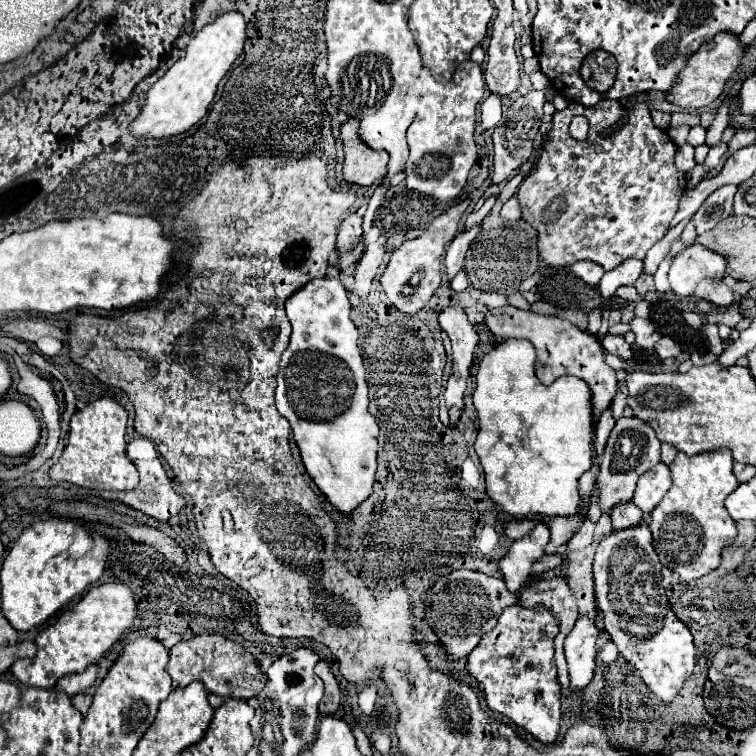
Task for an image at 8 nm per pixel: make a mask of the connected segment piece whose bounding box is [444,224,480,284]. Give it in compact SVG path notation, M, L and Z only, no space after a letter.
M480 224L474 226L472 230L468 230L468 232L458 234L458 238L450 244L450 248L448 248L446 256L444 256L444 270L446 270L446 282L448 282L448 284L450 284L450 282L454 280L454 276L462 270L462 266L464 266L464 254L466 254L466 250L470 248L470 244L472 244L472 240L476 238L478 232L480 232Z

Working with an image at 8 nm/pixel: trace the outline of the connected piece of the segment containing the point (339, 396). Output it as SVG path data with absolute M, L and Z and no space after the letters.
M338 278L310 280L304 288L288 298L286 316L292 324L292 336L288 348L280 358L274 404L292 426L306 474L314 480L330 506L334 506L344 516L352 516L352 512L372 494L376 474L378 428L372 428L372 414L368 412L366 367L358 348L358 330L350 318L348 290Z

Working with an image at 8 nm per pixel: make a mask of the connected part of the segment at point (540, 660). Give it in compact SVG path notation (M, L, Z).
M508 606L496 624L494 630L484 634L478 646L466 656L466 670L472 678L478 680L478 688L484 694L486 706L494 712L508 716L516 726L530 732L542 744L554 744L560 732L560 684L556 680L556 664L554 664L554 638L558 636L558 618L552 616L544 606L522 608Z

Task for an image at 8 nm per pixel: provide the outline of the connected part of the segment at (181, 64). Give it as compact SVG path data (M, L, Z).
M226 12L218 16L212 24L204 26L190 40L184 56L174 62L168 72L148 90L146 104L128 126L130 134L136 138L170 138L192 128L206 112L214 100L218 82L234 64L236 56L242 52L246 40L246 20L238 12Z

